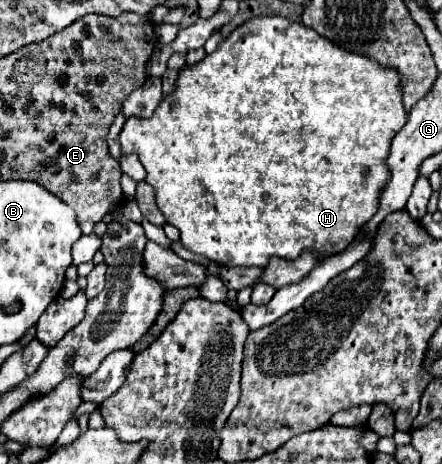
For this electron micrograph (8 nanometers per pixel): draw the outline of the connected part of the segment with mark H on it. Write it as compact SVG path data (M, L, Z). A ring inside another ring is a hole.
M284 16L252 18L236 28L212 54L202 62L182 68L174 94L164 98L152 118L130 118L120 132L120 146L124 154L136 152L148 176L146 182L156 188L156 204L166 216L168 224L180 230L180 242L194 254L206 256L226 266L264 266L272 256L294 260L302 250L312 250L316 256L326 258L330 254L344 252L344 248L356 238L360 228L376 214L378 198L390 180L386 158L390 142L396 132L406 124L406 110L400 92L400 74L396 68L376 64L368 56L358 56L336 48L328 38L320 36L312 28L292 22Z

